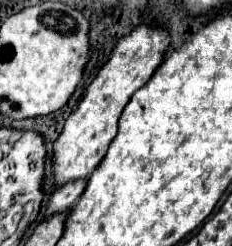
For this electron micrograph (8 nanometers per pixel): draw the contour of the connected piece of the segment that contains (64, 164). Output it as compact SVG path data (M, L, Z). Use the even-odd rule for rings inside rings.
M137 26L131 34L123 36L111 52L107 64L97 72L95 80L85 88L79 106L69 114L63 132L53 144L53 176L57 188L67 182L91 176L97 164L103 160L111 140L117 134L117 122L131 96L147 84L157 66L161 64L163 52L169 44L169 36L163 30L151 30L147 26Z

